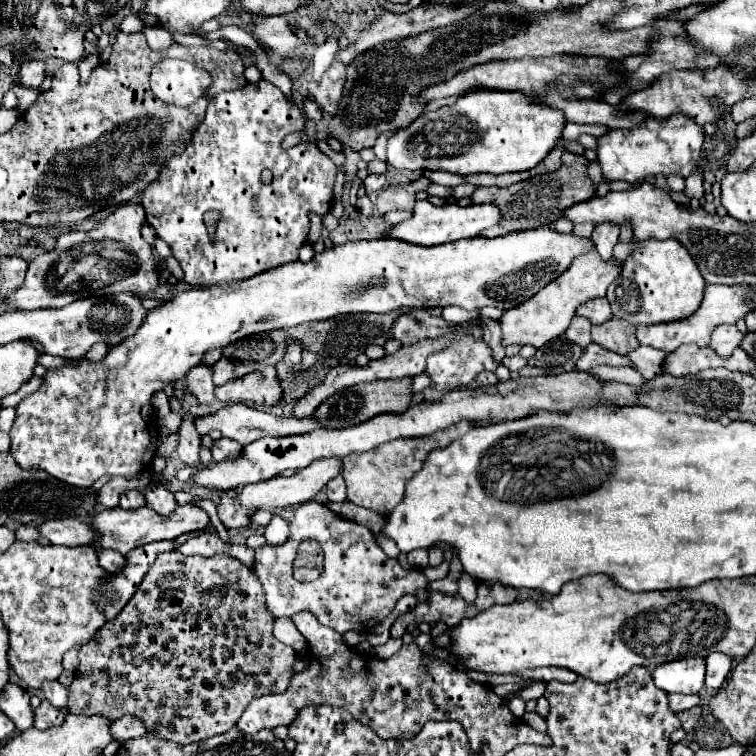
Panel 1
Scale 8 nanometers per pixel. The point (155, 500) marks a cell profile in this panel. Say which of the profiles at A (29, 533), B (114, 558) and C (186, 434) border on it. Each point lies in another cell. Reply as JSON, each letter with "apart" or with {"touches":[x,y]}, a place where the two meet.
{"A":"apart","B":"apart","C":"apart"}

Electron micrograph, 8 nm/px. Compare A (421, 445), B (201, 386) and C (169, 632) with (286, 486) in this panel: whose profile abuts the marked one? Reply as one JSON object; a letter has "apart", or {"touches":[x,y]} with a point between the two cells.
{"A":{"touches":[340,466]},"B":"apart","C":"apart"}

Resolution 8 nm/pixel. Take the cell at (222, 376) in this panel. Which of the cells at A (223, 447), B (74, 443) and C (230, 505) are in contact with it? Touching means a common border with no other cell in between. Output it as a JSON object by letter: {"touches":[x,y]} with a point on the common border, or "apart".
{"A":"apart","B":{"touches":[238,340]},"C":"apart"}

